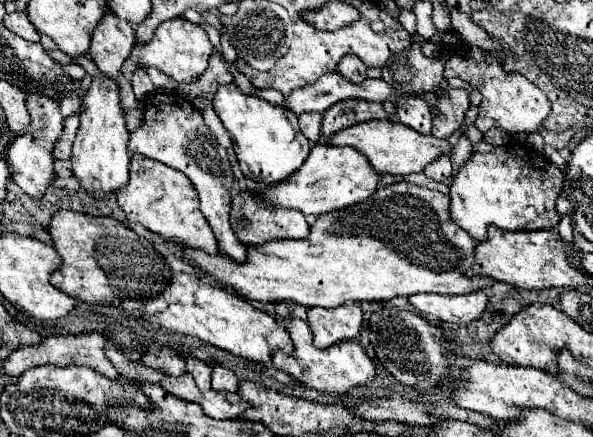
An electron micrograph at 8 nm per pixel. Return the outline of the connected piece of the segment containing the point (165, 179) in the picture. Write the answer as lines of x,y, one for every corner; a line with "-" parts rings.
132,154
130,160
130,180
126,188
116,192
118,204
130,222
138,222
144,228
164,236
170,242
188,244
190,248
200,248
208,254
218,254
216,236
200,212
200,200
192,182
178,170
164,166
162,162
150,160
142,154

